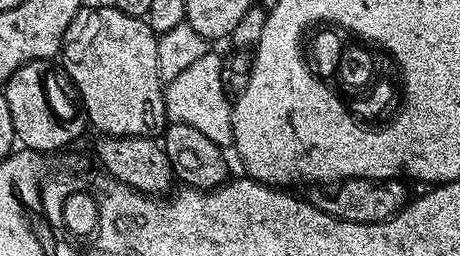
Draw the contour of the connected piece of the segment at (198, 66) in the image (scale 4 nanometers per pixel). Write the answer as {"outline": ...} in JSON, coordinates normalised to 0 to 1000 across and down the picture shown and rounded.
{"outline":[[[452,199],[404,262],[393,293],[361,320],[354,398],[365,477],[404,480],[409,496],[437,512],[452,543],[463,543],[463,559],[493,574],[511,543],[507,465],[502,461],[507,395],[496,379],[489,340],[480,324],[483,258],[485,223],[467,211],[465,199]]]}

